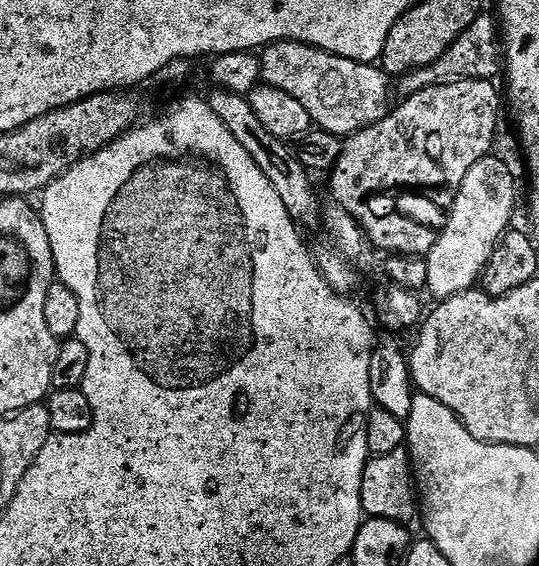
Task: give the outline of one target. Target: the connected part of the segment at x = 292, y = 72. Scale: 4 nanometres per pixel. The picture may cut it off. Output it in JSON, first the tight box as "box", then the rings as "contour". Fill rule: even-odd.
{"box":[258,42,389,137],"contour":[[[269,42],[263,48],[262,54],[258,59],[261,80],[267,86],[278,91],[290,93],[290,97],[294,97],[311,117],[313,124],[319,130],[331,133],[333,137],[347,137],[353,132],[375,123],[385,110],[389,76],[379,66],[371,67],[368,61],[338,57],[329,51],[312,47],[309,43]]]}

